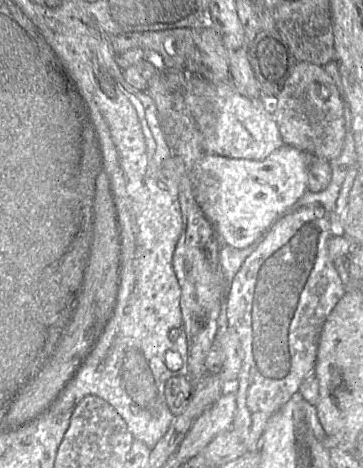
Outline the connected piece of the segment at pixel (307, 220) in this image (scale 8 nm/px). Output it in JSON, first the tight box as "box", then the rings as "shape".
{"box":[228,204,347,452],"shape":[[[311,204],[288,211],[262,236],[256,249],[245,259],[230,283],[228,327],[239,335],[243,349],[232,429],[243,442],[246,452],[260,450],[268,419],[298,392],[303,379],[314,371],[323,325],[347,290],[328,252],[331,237],[331,216],[322,205]]]}

